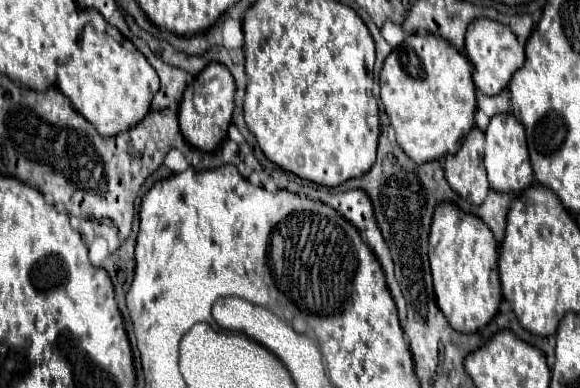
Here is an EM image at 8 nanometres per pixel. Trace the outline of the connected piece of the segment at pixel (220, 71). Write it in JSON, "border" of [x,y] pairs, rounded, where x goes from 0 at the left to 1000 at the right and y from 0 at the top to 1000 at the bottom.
{"border":[[[366,160],[359,165],[338,201],[334,211],[321,227],[321,242],[310,263],[310,335],[334,381],[348,392],[369,392],[386,356],[393,351],[393,325],[400,314],[400,284],[403,284],[403,201],[390,170]]]}

